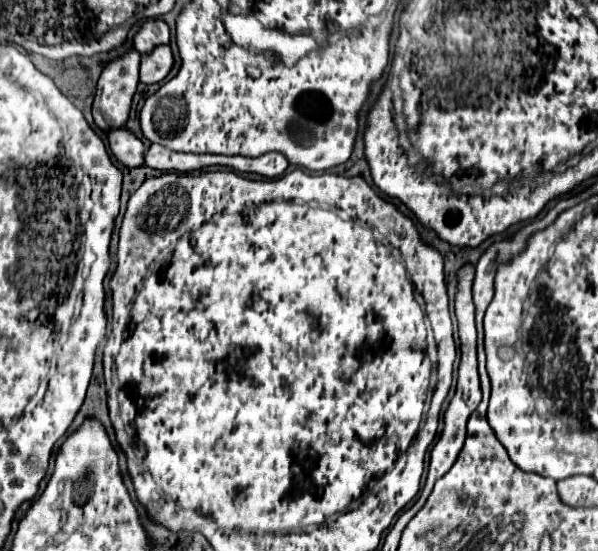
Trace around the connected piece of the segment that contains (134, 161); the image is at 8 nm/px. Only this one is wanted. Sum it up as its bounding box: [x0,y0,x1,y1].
[108,127,144,167]

